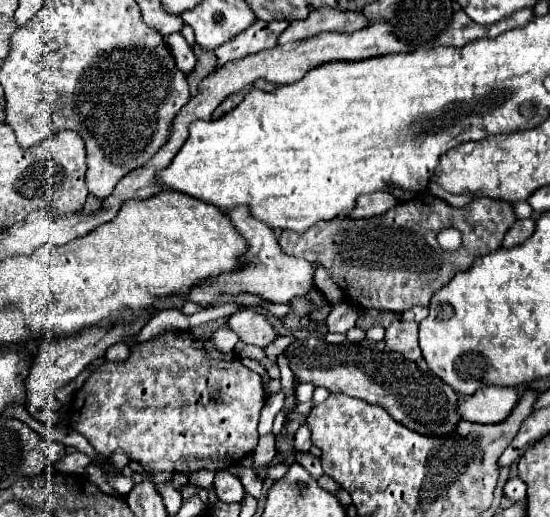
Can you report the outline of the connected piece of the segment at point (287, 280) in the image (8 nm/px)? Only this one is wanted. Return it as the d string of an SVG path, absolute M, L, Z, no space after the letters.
M248 206L230 208L230 210L226 210L226 216L232 220L232 224L236 226L236 230L240 234L244 234L244 238L246 238L246 242L250 246L250 250L246 254L246 268L242 268L242 272L238 272L238 274L218 276L218 282L214 278L214 280L210 280L210 286L208 286L208 282L200 284L194 290L194 294L190 296L192 302L208 304L216 296L220 296L220 294L242 294L242 292L258 294L258 296L262 296L262 298L266 298L270 302L290 302L292 298L304 296L308 290L314 288L314 278L312 278L312 266L310 266L310 262L306 262L302 258L286 256L280 250L274 232L264 222L260 222L260 220L254 218L250 214Z

